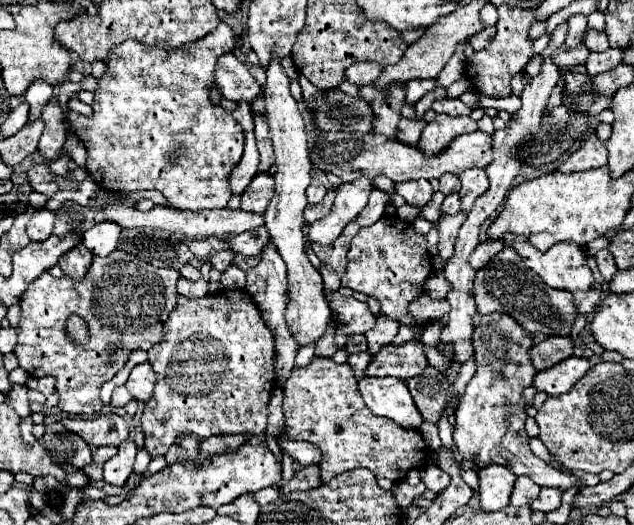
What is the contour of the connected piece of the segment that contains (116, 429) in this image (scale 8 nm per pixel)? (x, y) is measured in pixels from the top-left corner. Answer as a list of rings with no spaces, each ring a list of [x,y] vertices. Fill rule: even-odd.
[[[115,413],[99,415],[95,419],[65,417],[65,419],[61,419],[61,423],[65,425],[67,431],[81,435],[93,447],[103,447],[103,445],[117,447],[119,443],[123,443],[129,437],[129,423]]]

